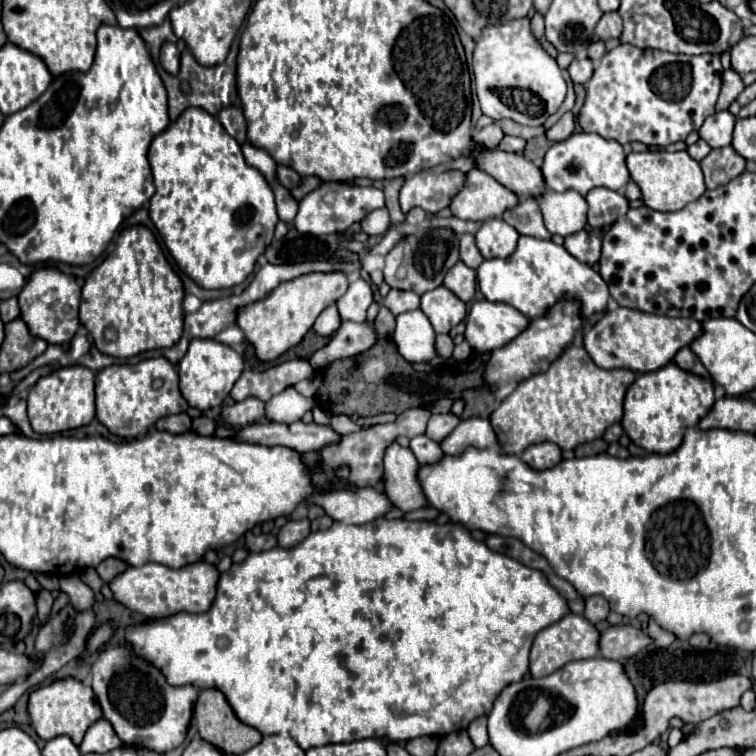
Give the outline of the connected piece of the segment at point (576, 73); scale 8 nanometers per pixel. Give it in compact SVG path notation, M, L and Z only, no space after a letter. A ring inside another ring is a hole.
M573 59L573 63L569 65L569 75L573 79L573 83L581 83L585 85L591 77L593 77L593 63L591 59Z

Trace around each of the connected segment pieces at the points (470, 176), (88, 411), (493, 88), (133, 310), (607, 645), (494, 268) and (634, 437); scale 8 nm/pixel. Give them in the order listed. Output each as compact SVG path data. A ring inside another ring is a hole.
M471 169L467 173L465 187L451 201L449 209L455 217L467 221L485 221L501 217L503 211L517 205L517 195L495 181L489 173L481 169Z
M83 365L59 367L47 377L41 377L29 391L27 413L35 433L53 435L67 429L77 429L95 417L95 373Z
M527 17L503 25L487 25L483 29L473 49L473 73L481 111L495 121L513 119L523 125L539 127L559 109L567 93L557 61L533 35Z
M129 227L123 229L117 237L115 249L105 257L105 261L85 279L83 285L83 297L81 297L81 323L93 337L95 347L111 357L133 357L137 353L149 351L149 349L167 349L173 347L181 333L183 333L183 285L169 261L165 259L159 243L155 241L155 235L143 227ZM109 329L113 329L115 335L105 335Z
M615 625L615 627L607 627L605 635L601 633L599 647L605 659L623 661L637 655L641 649L649 647L651 643L653 639L641 629L633 625Z
M519 237L519 245L513 255L505 259L487 259L477 267L479 289L487 301L507 303L527 315L537 319L549 313L559 301L581 301L581 317L587 319L593 313L607 311L609 291L607 283L589 265L577 261L565 251L565 247L555 245L547 239Z
M669 363L657 371L637 375L637 379L629 385L625 393L625 413L621 427L629 439L645 451L661 455L673 453L683 443L685 429L697 427L713 403L715 395L711 381L699 375L689 375L675 363Z

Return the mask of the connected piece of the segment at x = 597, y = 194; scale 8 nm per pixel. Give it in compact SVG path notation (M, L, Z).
M595 187L593 191L589 191L585 201L589 203L589 225L601 229L611 227L611 223L617 217L625 215L629 209L629 201L625 199L625 195L605 187Z

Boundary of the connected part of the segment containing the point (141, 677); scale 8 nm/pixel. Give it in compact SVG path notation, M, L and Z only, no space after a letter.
M111 643L93 663L93 691L103 709L103 717L109 719L123 745L151 749L161 755L185 741L199 695L199 689L191 685L171 687L165 683L161 671L147 661L137 659L131 649L121 643Z

